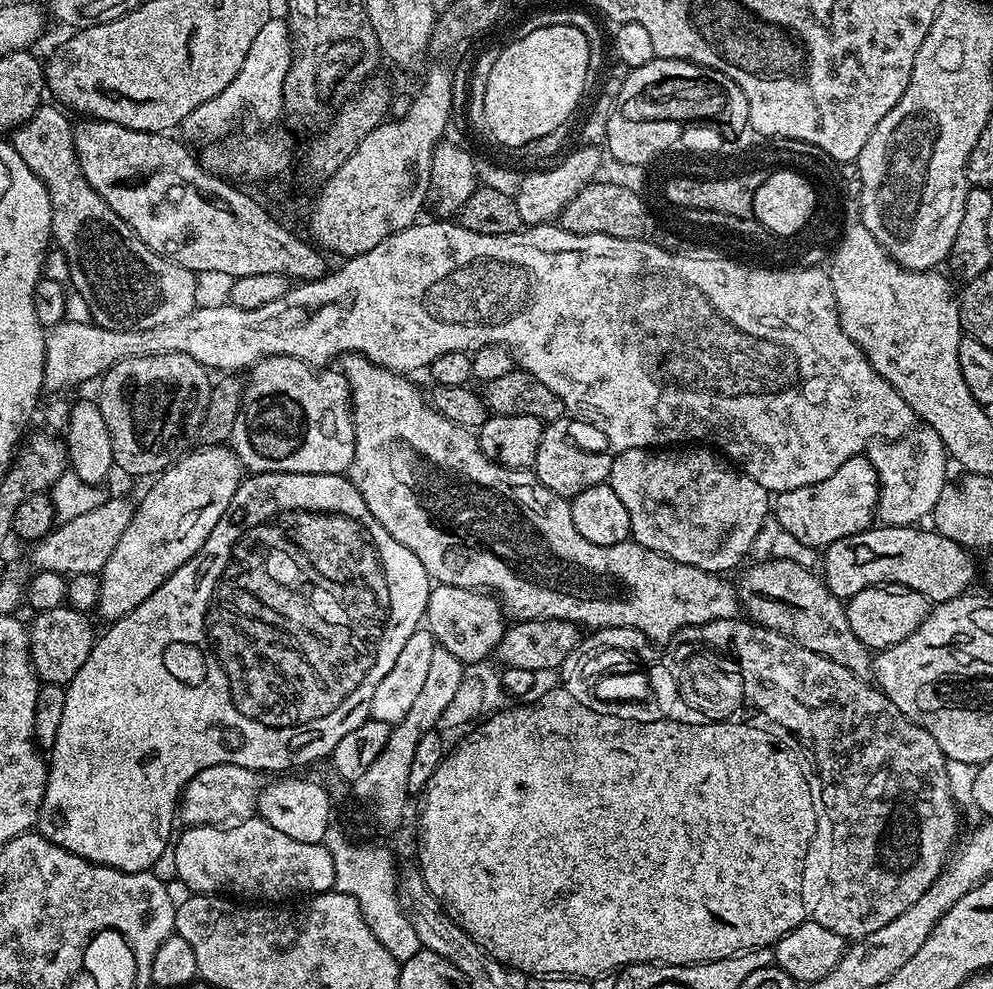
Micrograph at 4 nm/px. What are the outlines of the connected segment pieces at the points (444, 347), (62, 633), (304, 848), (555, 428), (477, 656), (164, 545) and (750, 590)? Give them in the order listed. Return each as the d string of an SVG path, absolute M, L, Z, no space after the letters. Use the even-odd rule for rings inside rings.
M421 221L412 224L410 227L403 228L400 232L395 232L394 235L390 238L386 238L382 242L378 242L378 246L374 246L374 250L363 252L357 256L345 259L343 263L341 263L344 265L342 265L337 272L335 269L329 271L328 275L320 280L300 282L295 286L289 287L288 293L286 293L285 296L277 298L274 302L266 302L266 306L258 306L258 310L242 310L241 308L235 308L230 302L224 302L224 304L208 304L205 308L203 308L203 306L193 308L190 314L186 314L182 318L178 318L169 324L154 326L150 330L134 330L133 332L106 330L105 328L100 328L97 324L91 322L86 324L83 324L82 322L70 322L65 318L61 324L56 324L50 329L44 341L44 345L46 346L46 358L44 359L43 391L45 393L56 392L52 394L64 394L64 391L66 391L67 388L72 388L75 384L84 384L87 380L92 379L92 381L95 381L97 378L103 376L108 369L114 367L117 362L130 358L131 356L190 354L190 358L197 360L204 368L209 370L221 368L219 370L221 373L232 374L237 370L240 370L236 368L244 368L243 370L251 369L252 365L258 363L259 360L264 360L267 356L293 356L299 360L305 360L307 364L313 366L328 366L331 365L328 363L330 363L335 356L337 356L337 358L343 358L349 354L355 354L358 356L365 356L370 362L374 362L383 368L388 368L391 372L416 374L412 372L418 371L419 368L427 369L434 362L434 358L439 358L441 354L450 354L451 352L466 352L473 354L480 348L486 347L488 344L498 344L508 350L509 354L511 354L515 360L515 363L519 365L521 369L524 369L530 374L534 374L534 378L538 378L538 382L543 382L545 386L550 386L550 390L554 390L554 394L558 394L558 398L562 398L565 409L567 409L569 413L573 412L573 414L571 413L573 417L581 416L586 423L593 424L593 426L596 427L606 439L608 439L609 445L607 444L607 447L611 449L613 453L634 450L635 448L651 448L656 450L661 446L680 446L685 442L703 442L705 445L711 446L713 449L719 450L723 453L731 463L737 465L740 471L745 472L750 478L754 478L754 482L758 482L758 486L762 486L769 494L779 494L786 490L794 490L795 488L801 488L802 486L810 486L811 484L822 482L826 478L830 478L830 474L834 474L834 470L838 470L838 466L842 466L842 462L846 462L852 456L861 455L861 452L864 449L867 449L868 445L873 443L877 438L883 437L883 439L887 441L899 440L901 436L906 436L909 432L913 431L918 417L916 413L913 412L912 407L905 403L902 394L898 394L898 390L894 390L894 386L890 386L890 382L886 382L886 378L882 378L882 374L878 374L874 370L874 366L870 366L866 354L862 354L862 350L852 339L850 339L846 334L846 330L842 330L842 322L838 318L838 306L834 302L832 280L828 277L828 273L823 267L816 272L810 271L809 268L804 272L794 273L751 272L745 271L744 268L737 268L734 264L725 263L720 260L706 257L700 257L699 260L682 260L677 256L670 256L669 253L670 250L659 248L659 246L652 243L650 239L627 240L626 238L614 238L613 236L607 236L606 234L570 234L564 228L557 226L552 222L528 226L519 232L511 232L509 235L482 235L478 234L477 231L466 230L465 227L462 227L455 221L424 223ZM470 265L472 265L472 270L474 272L470 276L470 282L454 282L452 284L448 282L444 283L448 278L456 275Z
M67 606L37 612L31 618L33 620L28 628L28 653L32 655L32 668L41 681L67 686L74 674L82 670L86 658L90 658L90 650L98 639L97 629L92 629L85 613Z
M253 818L222 828L183 829L185 832L175 837L177 853L177 874L179 883L184 883L188 890L196 894L223 894L229 898L248 898L257 896L260 902L288 902L293 898L304 898L317 892L333 891L336 883L334 874L334 858L330 858L328 849L323 843L311 844L298 842L282 830L274 830L270 822Z
M568 418L554 420L544 425L542 442L538 442L538 454L534 471L536 477L554 494L571 498L582 494L582 490L590 490L590 486L605 483L612 469L613 453L608 450L602 452L598 447L578 442L578 436Z
M436 584L428 595L424 620L439 647L454 654L463 665L471 666L495 653L504 637L506 612L499 599L487 591Z
M228 446L198 448L181 456L176 463L165 468L151 481L152 489L135 505L132 521L119 538L104 568L98 573L100 577L98 612L105 616L105 621L111 622L122 616L129 616L138 605L146 602L146 598L150 598L150 594L154 594L154 590L158 590L158 586L162 586L162 582L170 578L170 574L174 574L189 558L196 555L198 549L206 542L206 538L210 538L210 530L218 526L218 518L226 514L242 479L240 460Z
M776 559L753 563L753 568L745 567L739 573L740 581L735 581L736 594L747 619L790 638L814 654L830 658L830 662L838 662L838 666L846 666L846 670L855 676L867 677L872 670L873 653L858 642L854 630L850 630L850 622L846 622L845 601L837 598L817 573L815 576L798 561Z

